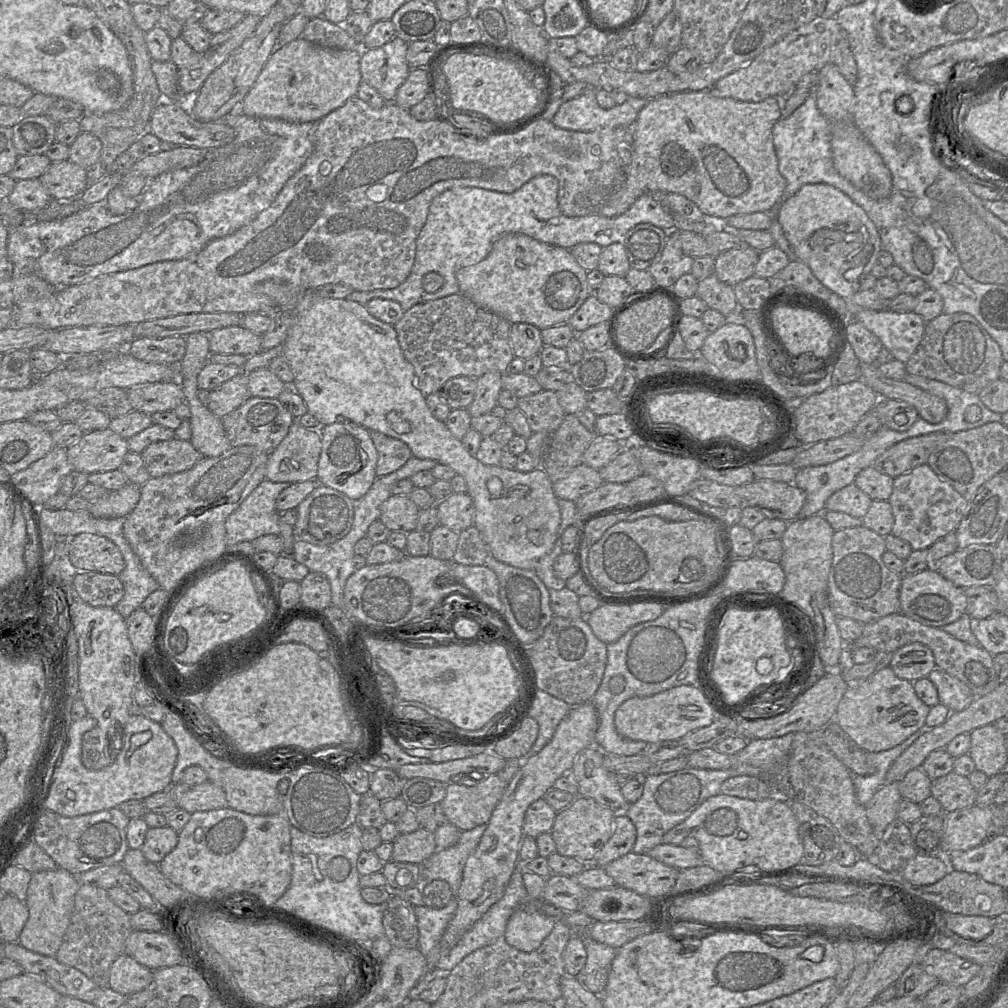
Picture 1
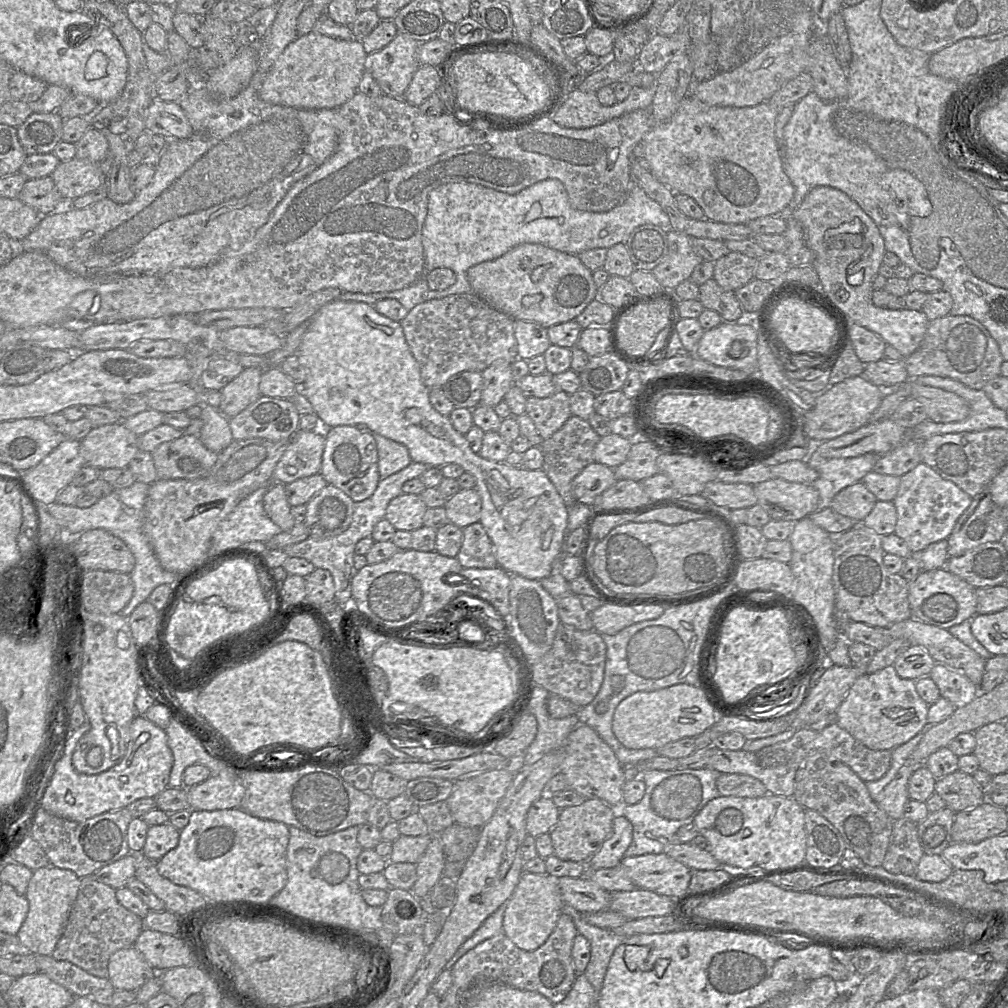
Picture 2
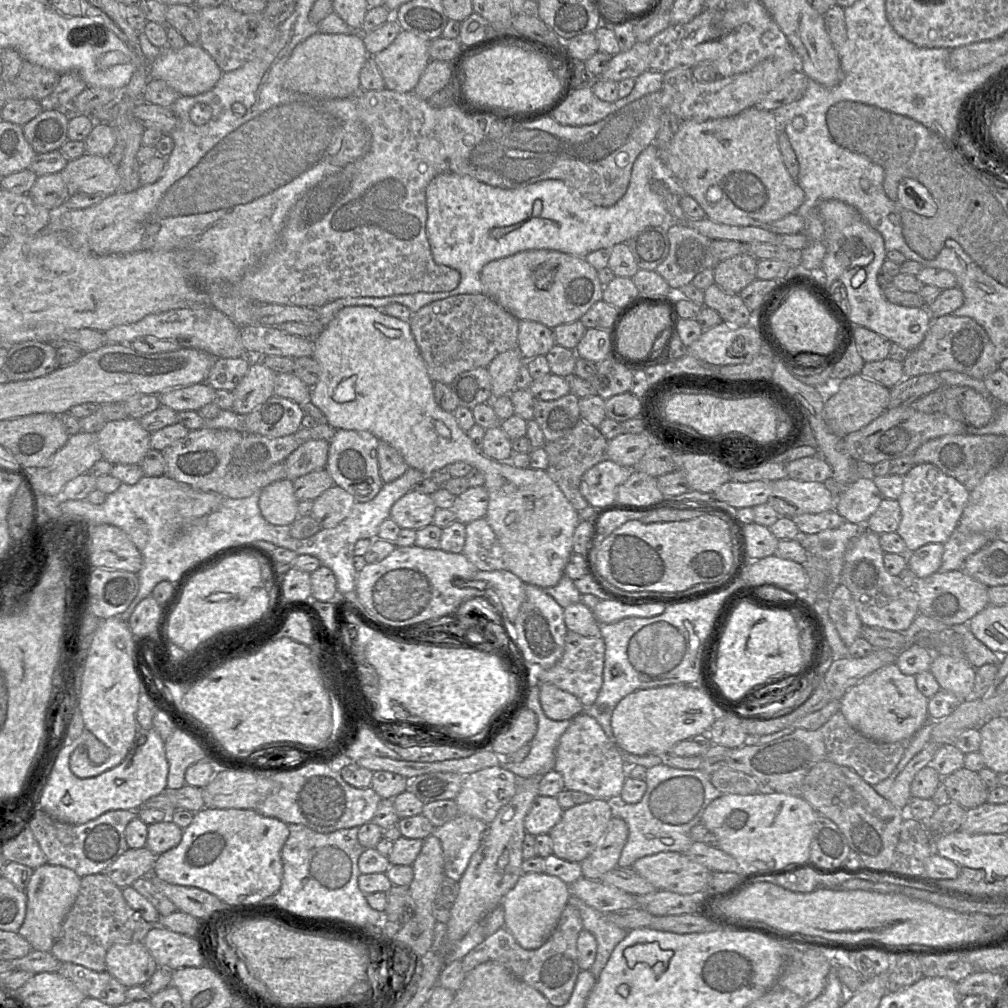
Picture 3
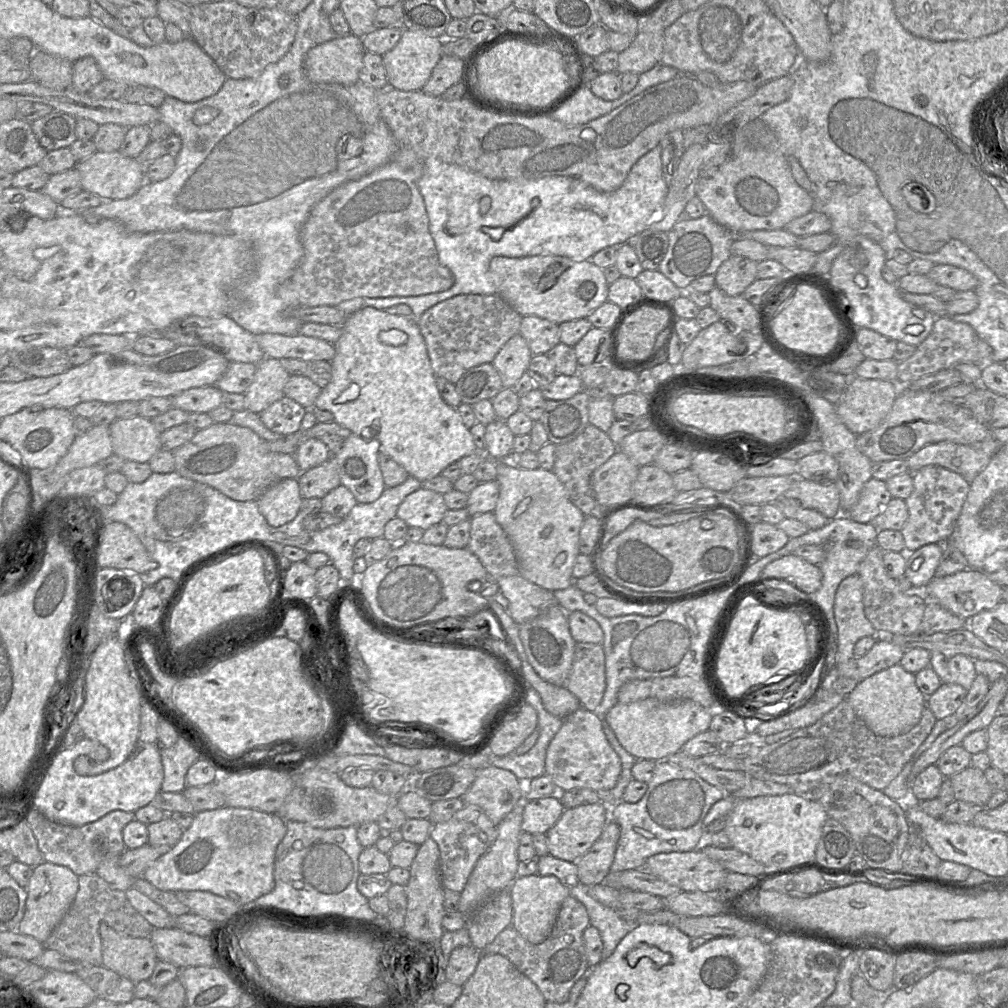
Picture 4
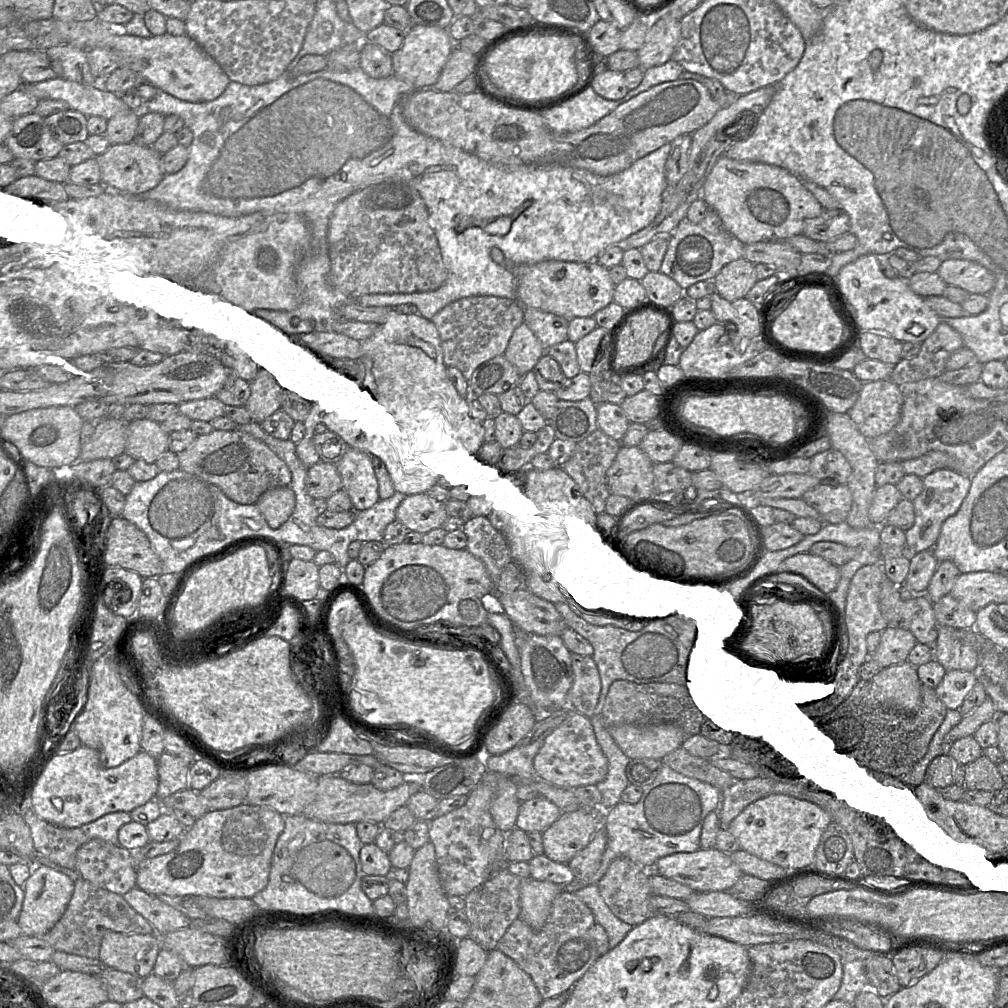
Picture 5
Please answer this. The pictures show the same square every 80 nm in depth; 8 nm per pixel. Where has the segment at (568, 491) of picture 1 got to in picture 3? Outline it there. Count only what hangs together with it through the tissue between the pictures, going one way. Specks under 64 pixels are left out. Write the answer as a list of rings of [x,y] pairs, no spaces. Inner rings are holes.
[[[604,459],[582,476],[581,494],[594,508],[611,503],[616,500],[617,488],[627,480],[631,470],[609,459]]]

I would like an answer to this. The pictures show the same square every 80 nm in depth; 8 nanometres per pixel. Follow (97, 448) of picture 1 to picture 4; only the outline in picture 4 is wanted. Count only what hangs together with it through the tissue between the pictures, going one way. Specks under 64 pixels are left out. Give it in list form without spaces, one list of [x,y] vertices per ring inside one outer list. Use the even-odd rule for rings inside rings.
[[[135,416],[109,425],[113,453],[126,461],[148,462],[162,449],[160,434],[150,419]]]

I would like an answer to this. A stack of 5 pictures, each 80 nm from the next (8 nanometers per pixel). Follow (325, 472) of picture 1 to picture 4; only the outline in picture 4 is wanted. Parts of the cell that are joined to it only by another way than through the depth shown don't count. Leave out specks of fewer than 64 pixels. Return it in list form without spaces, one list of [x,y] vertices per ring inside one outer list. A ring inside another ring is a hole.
[[[351,433],[341,450],[332,455],[341,484],[346,486],[358,503],[372,503],[386,486],[378,462],[380,443],[365,440]]]

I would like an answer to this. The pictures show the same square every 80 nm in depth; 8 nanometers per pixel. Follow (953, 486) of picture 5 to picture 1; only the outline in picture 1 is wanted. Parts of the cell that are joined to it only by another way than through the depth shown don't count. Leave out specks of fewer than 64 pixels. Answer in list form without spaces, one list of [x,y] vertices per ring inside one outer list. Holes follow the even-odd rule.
[[[927,464],[894,478],[888,502],[894,516],[891,534],[908,542],[913,550],[926,550],[939,538],[955,531],[969,505],[968,500],[942,481]]]

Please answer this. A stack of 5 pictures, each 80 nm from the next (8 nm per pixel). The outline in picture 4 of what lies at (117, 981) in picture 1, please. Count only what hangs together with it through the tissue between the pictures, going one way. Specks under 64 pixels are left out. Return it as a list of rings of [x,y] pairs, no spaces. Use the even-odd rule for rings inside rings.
[[[102,923],[102,965],[135,984],[148,980],[158,961],[150,938],[133,938]]]

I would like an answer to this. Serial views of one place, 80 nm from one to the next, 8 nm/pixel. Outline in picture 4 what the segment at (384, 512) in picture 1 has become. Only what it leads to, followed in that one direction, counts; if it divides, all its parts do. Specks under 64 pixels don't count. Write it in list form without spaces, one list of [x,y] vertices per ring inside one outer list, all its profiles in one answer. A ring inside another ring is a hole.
[[[420,488],[403,500],[396,515],[409,527],[427,530],[431,526],[442,522],[447,510],[442,494]]]

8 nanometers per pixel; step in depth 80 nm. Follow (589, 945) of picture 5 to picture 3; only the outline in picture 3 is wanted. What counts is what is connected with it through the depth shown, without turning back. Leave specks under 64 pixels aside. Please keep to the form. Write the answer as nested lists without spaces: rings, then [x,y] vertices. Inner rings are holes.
[[[567,904],[552,935],[540,948],[522,948],[512,934],[502,927],[468,952],[461,960],[462,966],[464,971],[469,973],[487,961],[500,963],[518,979],[541,992],[552,1006],[563,1006],[570,999],[581,971],[578,964],[577,939],[582,929],[583,921],[579,910]]]

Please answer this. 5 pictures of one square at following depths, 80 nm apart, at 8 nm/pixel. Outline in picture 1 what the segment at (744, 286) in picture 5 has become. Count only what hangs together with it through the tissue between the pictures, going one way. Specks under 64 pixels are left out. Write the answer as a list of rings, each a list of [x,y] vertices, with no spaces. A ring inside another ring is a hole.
[[[752,247],[720,252],[715,256],[714,273],[720,281],[735,286],[754,275],[759,253]]]

